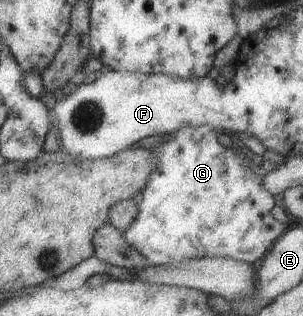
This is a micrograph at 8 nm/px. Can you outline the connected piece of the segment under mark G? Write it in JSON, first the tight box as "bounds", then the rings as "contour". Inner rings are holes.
{"bounds":[123,125,285,265],"contour":[[[202,125],[196,126],[196,128],[180,128],[176,132],[165,134],[164,140],[159,146],[152,148],[152,156],[156,158],[156,164],[154,170],[150,172],[148,180],[142,189],[142,200],[137,204],[138,212],[134,216],[134,220],[130,221],[130,226],[124,230],[123,238],[128,242],[128,246],[131,246],[136,252],[139,252],[149,264],[153,265],[166,265],[172,264],[172,262],[180,262],[184,259],[196,259],[206,257],[224,257],[235,261],[246,262],[251,264],[256,260],[260,260],[267,250],[274,244],[275,240],[285,231],[284,226],[280,224],[280,221],[275,220],[270,214],[270,209],[274,206],[274,200],[272,196],[264,190],[260,177],[250,169],[251,161],[238,150],[234,150],[232,147],[226,148],[218,142],[216,139],[218,132],[209,128],[209,126]]]}

